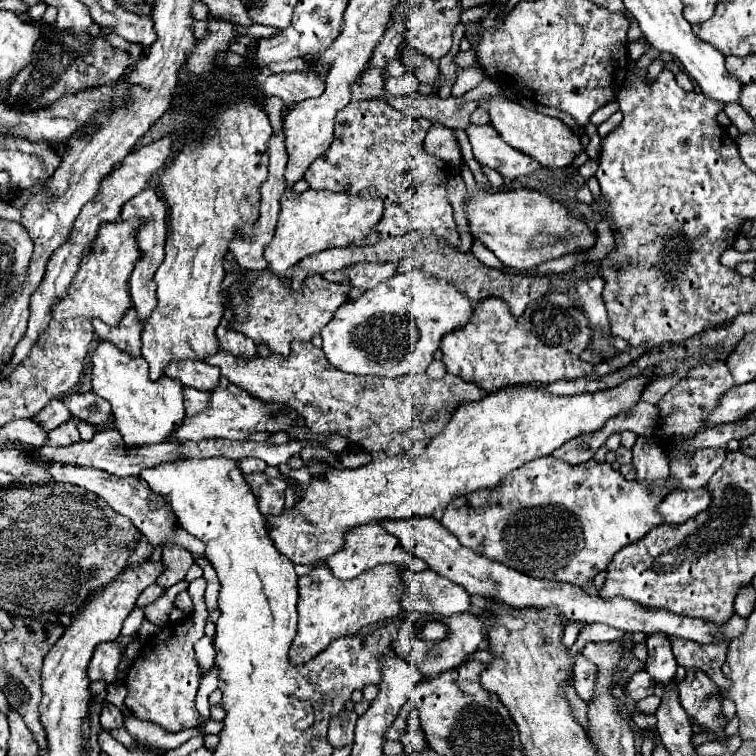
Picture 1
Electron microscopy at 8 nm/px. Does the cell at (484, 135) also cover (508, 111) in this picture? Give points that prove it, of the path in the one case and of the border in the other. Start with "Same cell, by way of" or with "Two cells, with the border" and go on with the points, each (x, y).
Two cells, with the border (489, 122), (493, 124), (495, 130), (497, 130), (501, 138), (509, 146), (513, 146), (513, 148), (528, 154), (531, 158), (536, 158), (542, 167)

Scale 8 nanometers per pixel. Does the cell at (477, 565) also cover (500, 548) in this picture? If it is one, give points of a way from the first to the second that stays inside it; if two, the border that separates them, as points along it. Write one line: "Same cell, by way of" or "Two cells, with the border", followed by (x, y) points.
Two cells, with the border (453, 534), (463, 546), (486, 556), (489, 560), (505, 564), (505, 566), (529, 576)

